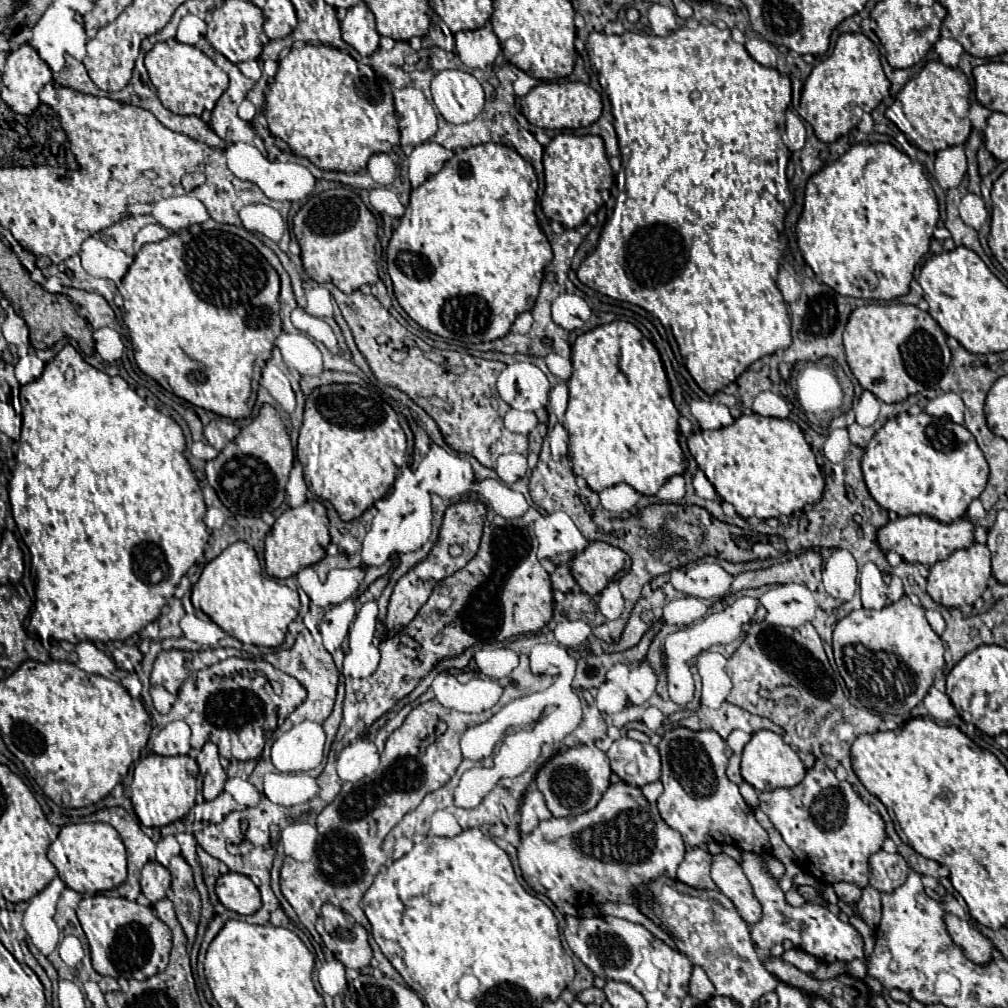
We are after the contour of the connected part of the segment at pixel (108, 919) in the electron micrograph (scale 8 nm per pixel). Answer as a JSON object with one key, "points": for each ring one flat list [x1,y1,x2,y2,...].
{"points":[[98,894,84,898,78,904,76,914,90,944,92,966,100,976,146,980,166,968,172,936,168,926,154,916,150,906,142,906,120,896]]}

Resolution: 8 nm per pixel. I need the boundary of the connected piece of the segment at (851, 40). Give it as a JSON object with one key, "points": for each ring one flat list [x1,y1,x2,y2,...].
{"points":[[842,34,834,46,832,56,822,60,808,76,798,114,814,128,822,142,834,142,858,126,862,114,872,112,890,94,890,82,880,64,876,44,864,34]]}

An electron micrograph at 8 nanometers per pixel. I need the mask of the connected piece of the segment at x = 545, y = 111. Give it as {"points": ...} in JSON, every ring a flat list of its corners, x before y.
{"points":[[540,82,520,100,520,106,530,124,550,130,584,128,594,124,602,114,600,94,584,82]]}

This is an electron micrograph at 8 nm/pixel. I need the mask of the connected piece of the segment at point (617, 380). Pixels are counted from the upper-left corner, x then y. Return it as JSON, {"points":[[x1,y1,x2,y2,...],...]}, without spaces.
{"points":[[610,322,610,324,602,324,602,326,594,328,594,330,590,330,590,332,584,332,582,336,578,336,574,346,572,346,572,378,568,380,568,390,570,390,570,400,568,400,568,410,566,410,566,418,564,418,564,426,566,426,569,434,568,458,572,460,574,474,582,476,594,492,600,492,604,488,626,482,636,492,646,494,646,496,654,496,670,476,682,474,686,470,687,462,684,452,682,452,682,448,678,444,678,418,680,418,680,414,678,414,676,406,672,404,670,386,668,386,668,378,666,378,660,354,652,346,652,342,642,336,642,332,636,326,632,326,630,322]]}

